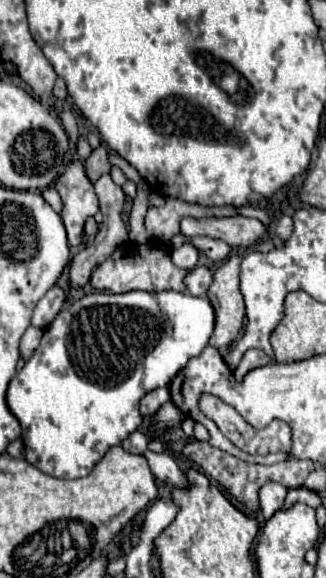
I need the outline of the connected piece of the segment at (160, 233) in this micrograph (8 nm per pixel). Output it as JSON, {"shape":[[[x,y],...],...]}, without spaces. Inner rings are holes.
{"shape":[[[167,197],[167,203],[163,207],[149,207],[145,217],[145,229],[149,237],[159,239],[161,243],[167,243],[173,235],[179,233],[179,221],[187,215],[191,217],[231,217],[237,213],[231,205],[229,207],[215,207],[215,205],[199,205],[199,203],[187,203],[183,199]]]}

